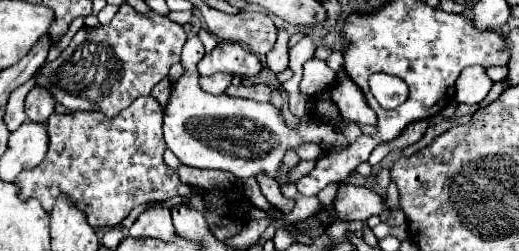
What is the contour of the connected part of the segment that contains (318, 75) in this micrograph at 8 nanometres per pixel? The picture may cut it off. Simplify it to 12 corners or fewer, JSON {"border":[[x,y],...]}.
{"border":[[311,58],[303,66],[299,90],[315,96],[327,90],[335,72],[323,60]]}

